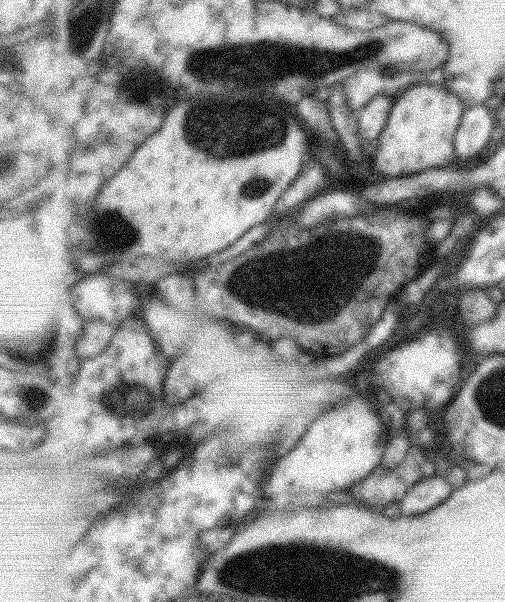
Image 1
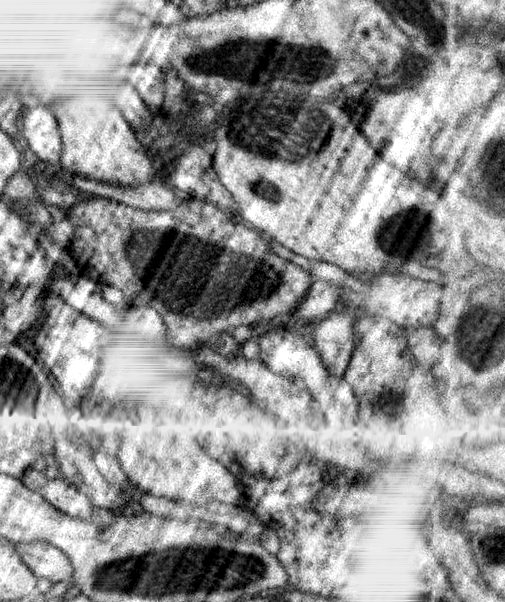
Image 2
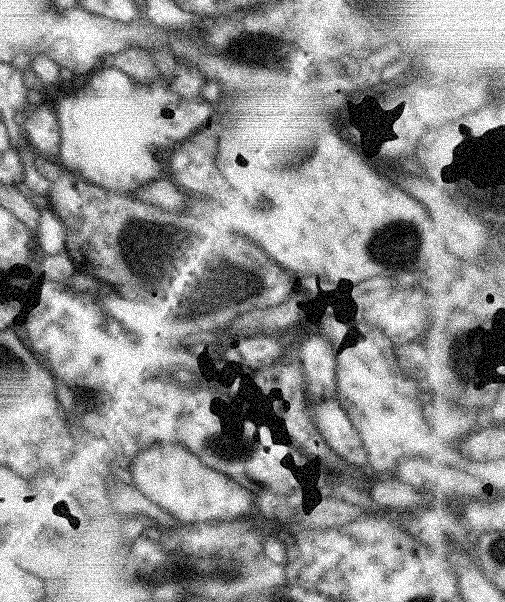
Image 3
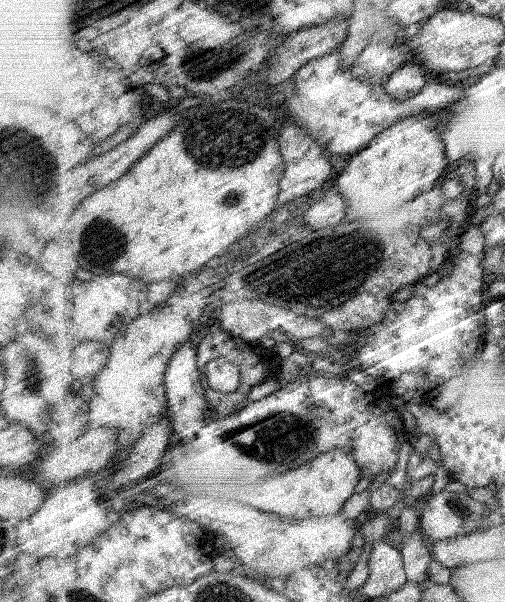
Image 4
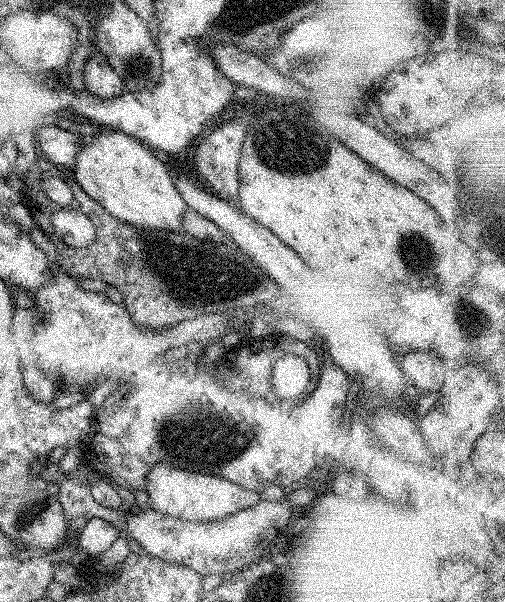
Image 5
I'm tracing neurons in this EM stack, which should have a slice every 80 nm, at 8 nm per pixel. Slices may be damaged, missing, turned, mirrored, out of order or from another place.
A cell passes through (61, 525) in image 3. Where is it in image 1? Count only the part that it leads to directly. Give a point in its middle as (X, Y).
(427, 495)

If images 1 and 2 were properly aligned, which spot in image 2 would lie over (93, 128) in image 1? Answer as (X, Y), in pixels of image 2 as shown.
(419, 128)

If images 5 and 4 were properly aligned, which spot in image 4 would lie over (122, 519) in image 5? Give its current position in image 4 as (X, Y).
(373, 522)

